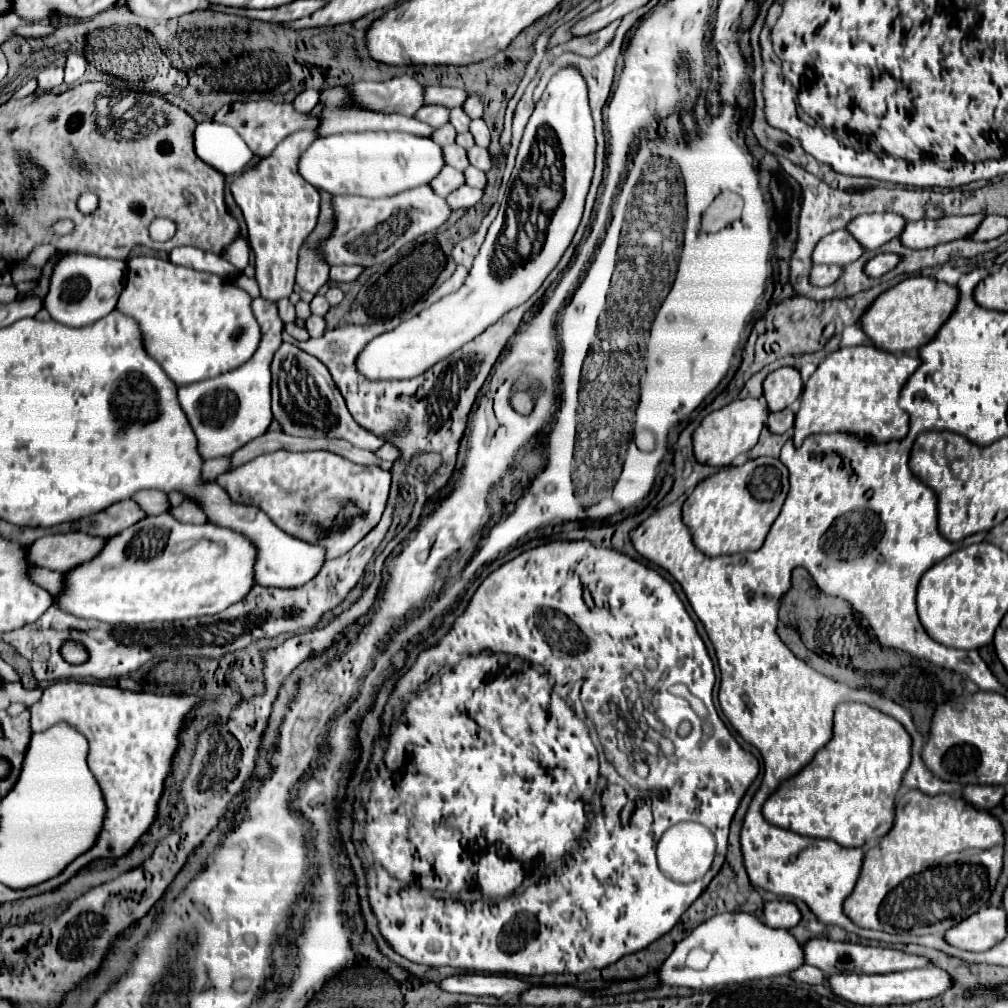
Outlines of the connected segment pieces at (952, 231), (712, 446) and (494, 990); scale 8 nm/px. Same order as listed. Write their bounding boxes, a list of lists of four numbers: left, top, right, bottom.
[[900,214,984,248],[694,398,768,466],[438,974,542,1000]]

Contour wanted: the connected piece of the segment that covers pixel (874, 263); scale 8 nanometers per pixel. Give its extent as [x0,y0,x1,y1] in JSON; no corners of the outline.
[866,254,900,278]

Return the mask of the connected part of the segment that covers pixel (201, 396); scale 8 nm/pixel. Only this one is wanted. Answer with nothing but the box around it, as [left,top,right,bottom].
[178,298,284,460]

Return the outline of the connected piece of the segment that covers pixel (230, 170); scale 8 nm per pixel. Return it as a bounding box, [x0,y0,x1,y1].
[194,122,252,176]

